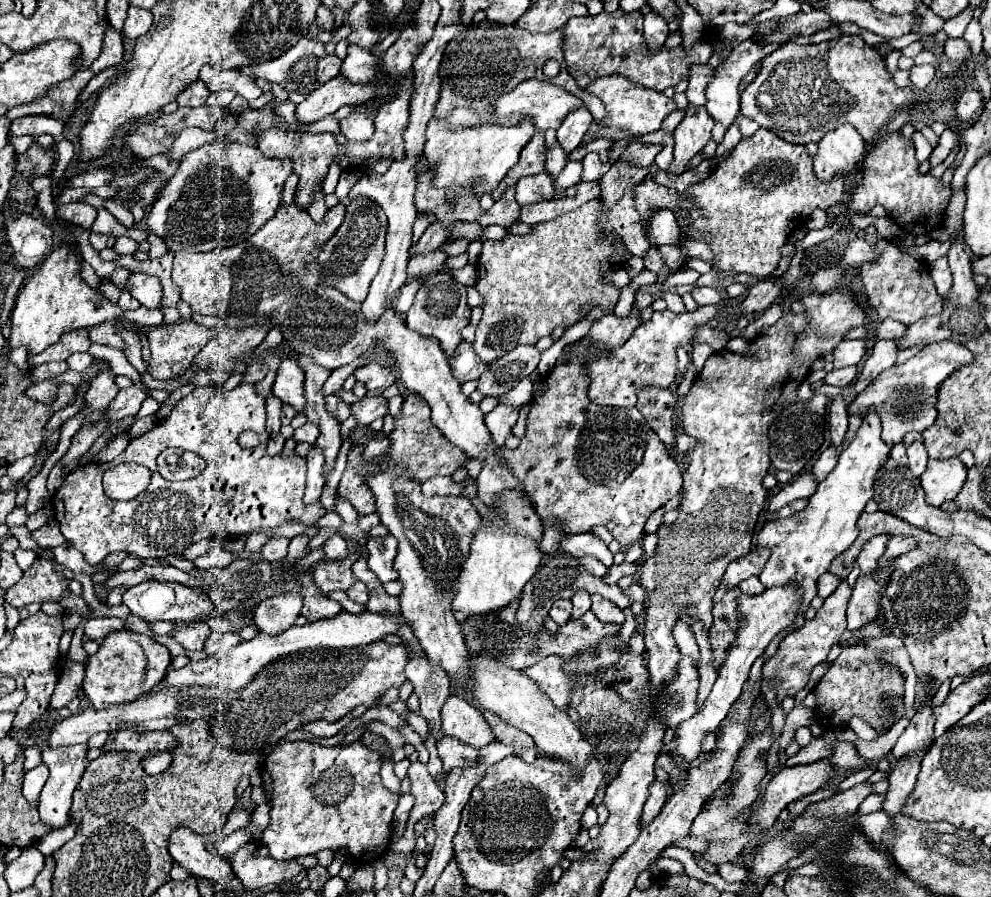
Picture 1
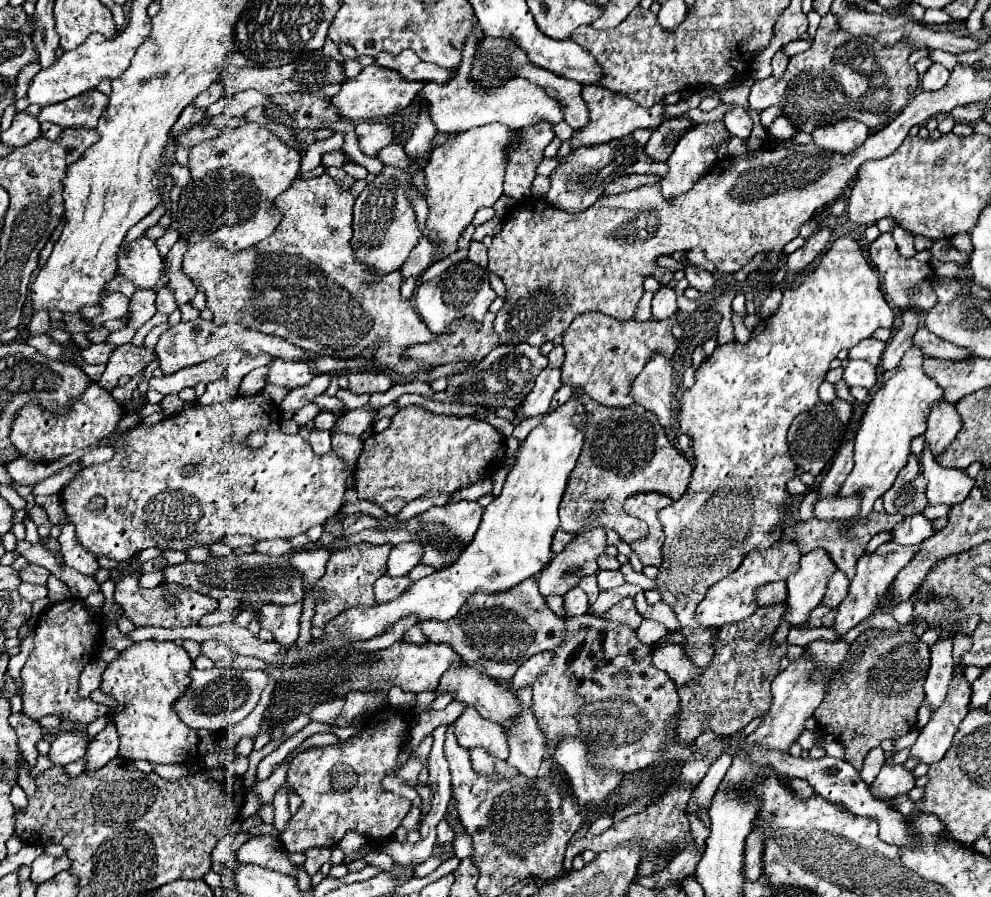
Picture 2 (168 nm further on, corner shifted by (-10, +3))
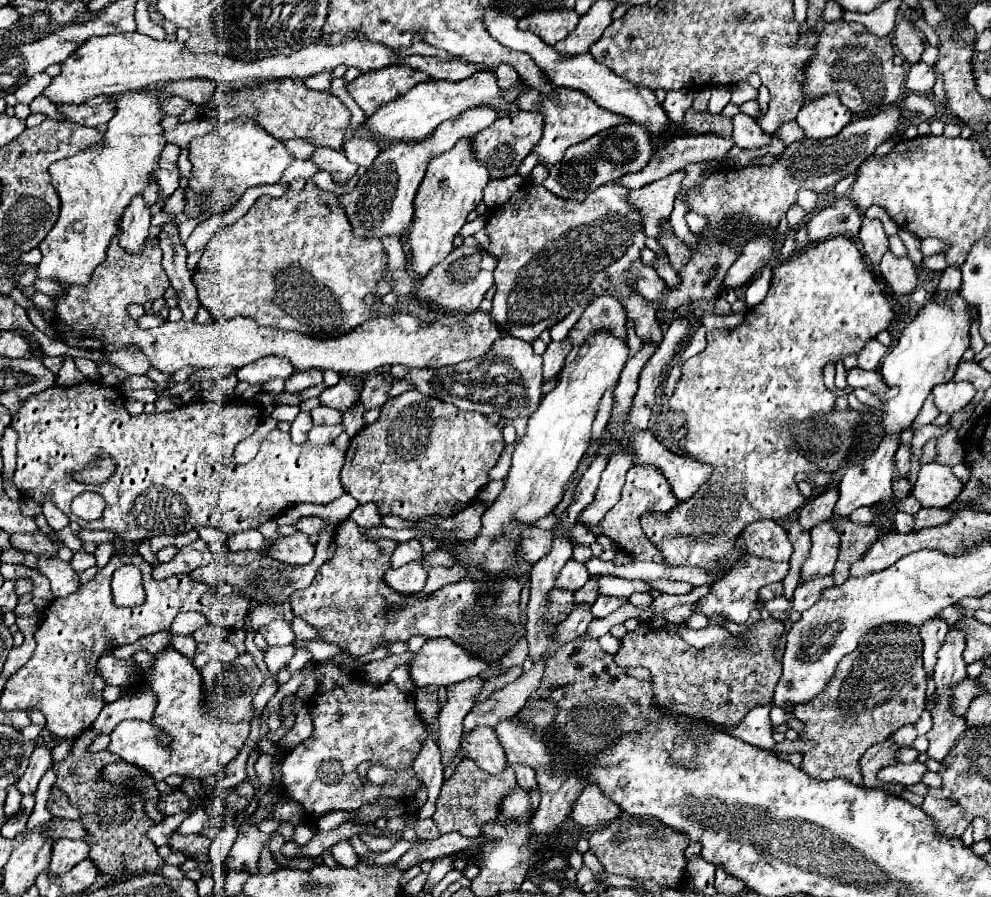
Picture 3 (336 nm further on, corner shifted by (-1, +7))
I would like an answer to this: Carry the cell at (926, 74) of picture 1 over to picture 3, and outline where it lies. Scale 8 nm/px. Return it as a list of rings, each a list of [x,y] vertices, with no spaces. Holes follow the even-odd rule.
[[[916,63],[910,67],[908,71],[908,79],[906,79],[906,89],[918,95],[930,95],[932,87],[936,83],[936,73],[930,65],[926,63]]]

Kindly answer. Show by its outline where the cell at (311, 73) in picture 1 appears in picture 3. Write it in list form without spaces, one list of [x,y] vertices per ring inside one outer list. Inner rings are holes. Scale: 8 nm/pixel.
[[[184,79],[184,81],[166,85],[164,91],[168,95],[182,97],[194,105],[202,105],[212,99],[212,95],[216,91],[216,83],[206,83],[206,79]]]

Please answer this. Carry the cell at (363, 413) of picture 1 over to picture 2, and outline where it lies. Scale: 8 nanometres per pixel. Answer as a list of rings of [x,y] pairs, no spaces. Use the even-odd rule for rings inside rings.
[[[363,405],[359,409],[351,409],[343,417],[337,419],[337,425],[335,425],[333,431],[363,435],[373,425],[375,415],[377,415],[377,409],[373,409],[371,405]]]

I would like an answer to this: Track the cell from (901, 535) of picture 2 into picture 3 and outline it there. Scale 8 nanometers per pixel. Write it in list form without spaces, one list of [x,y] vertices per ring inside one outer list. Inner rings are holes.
[[[920,509],[920,513],[914,517],[916,519],[914,531],[948,523],[948,521],[952,521],[952,517],[954,517],[952,509]]]

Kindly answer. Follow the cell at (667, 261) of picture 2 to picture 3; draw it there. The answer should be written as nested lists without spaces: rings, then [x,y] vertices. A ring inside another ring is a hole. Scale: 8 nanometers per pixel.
[[[676,171],[638,191],[630,191],[628,203],[634,203],[638,207],[642,215],[642,227],[648,237],[658,237],[658,223],[670,217],[682,179],[684,171]]]

